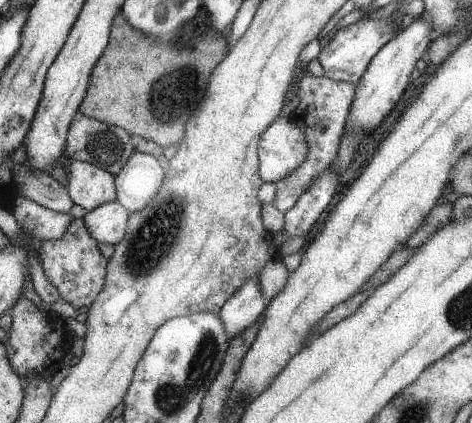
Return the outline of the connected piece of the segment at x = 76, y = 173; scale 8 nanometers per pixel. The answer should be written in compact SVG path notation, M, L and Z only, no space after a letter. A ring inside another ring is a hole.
M69 161L67 189L75 204L88 211L117 198L115 176L84 161Z

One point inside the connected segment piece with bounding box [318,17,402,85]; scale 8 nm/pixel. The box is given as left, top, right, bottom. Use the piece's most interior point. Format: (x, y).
(345, 58)

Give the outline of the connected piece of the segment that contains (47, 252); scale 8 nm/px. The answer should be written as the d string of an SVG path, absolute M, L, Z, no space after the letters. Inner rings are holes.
M74 218L61 237L38 244L39 258L46 278L56 287L61 298L76 309L91 305L104 286L107 261L98 249L98 243L85 227L85 220Z

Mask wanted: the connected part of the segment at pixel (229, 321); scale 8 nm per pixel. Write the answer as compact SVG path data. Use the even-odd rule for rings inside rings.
M255 273L252 279L248 279L226 302L221 306L218 316L222 319L227 338L234 339L245 331L249 326L258 321L267 307L267 300L263 297L259 287L258 277L260 273Z

